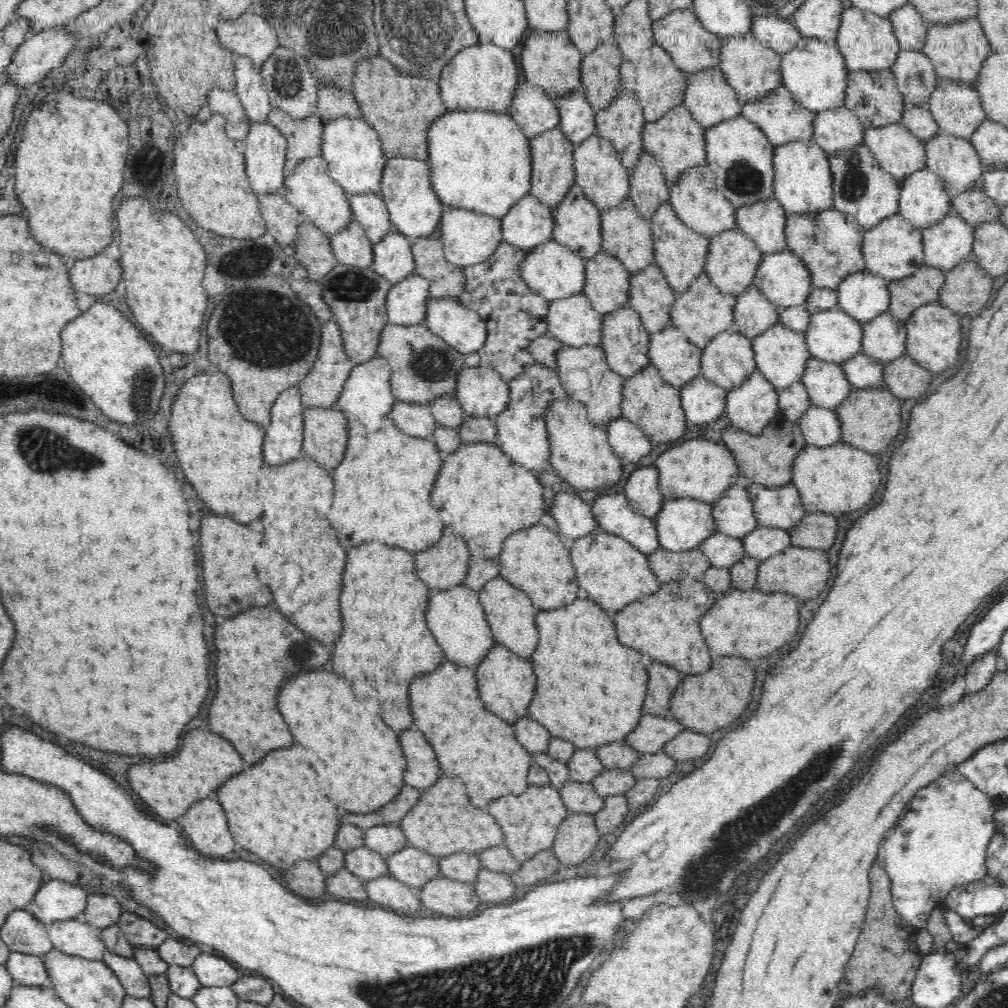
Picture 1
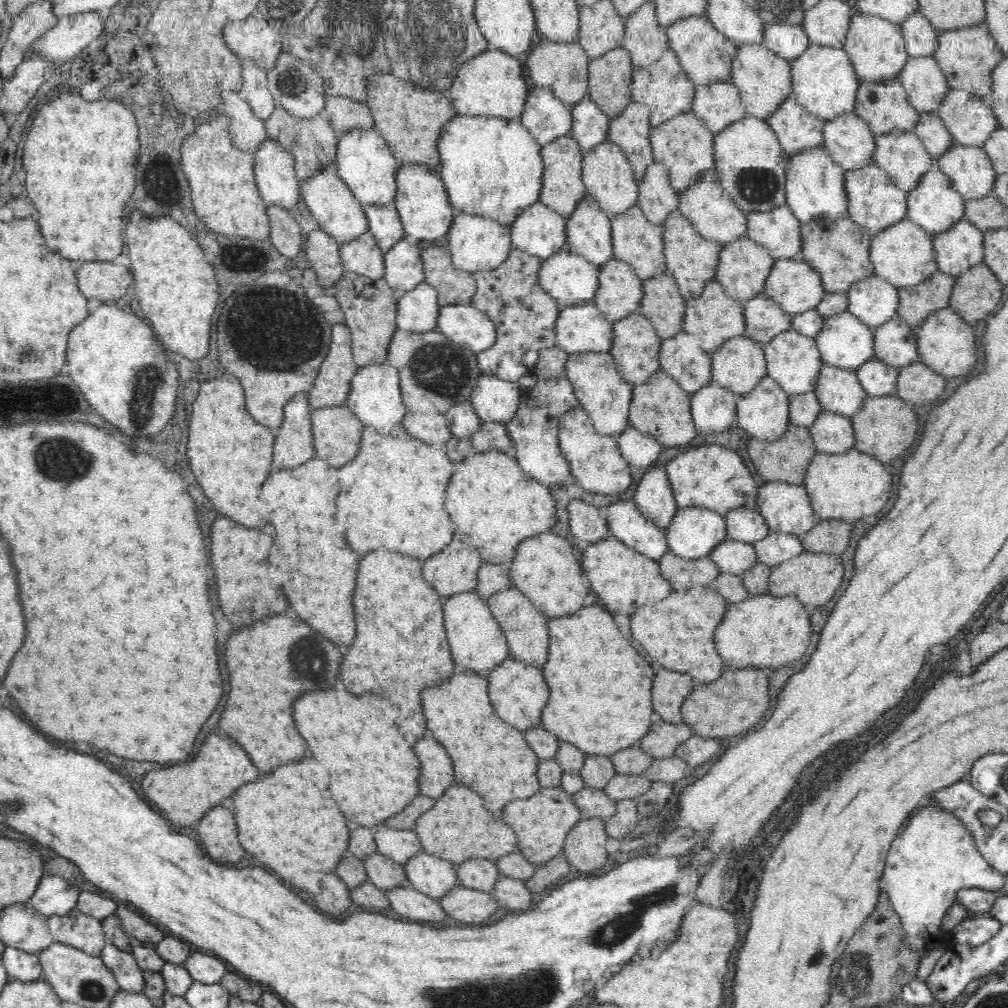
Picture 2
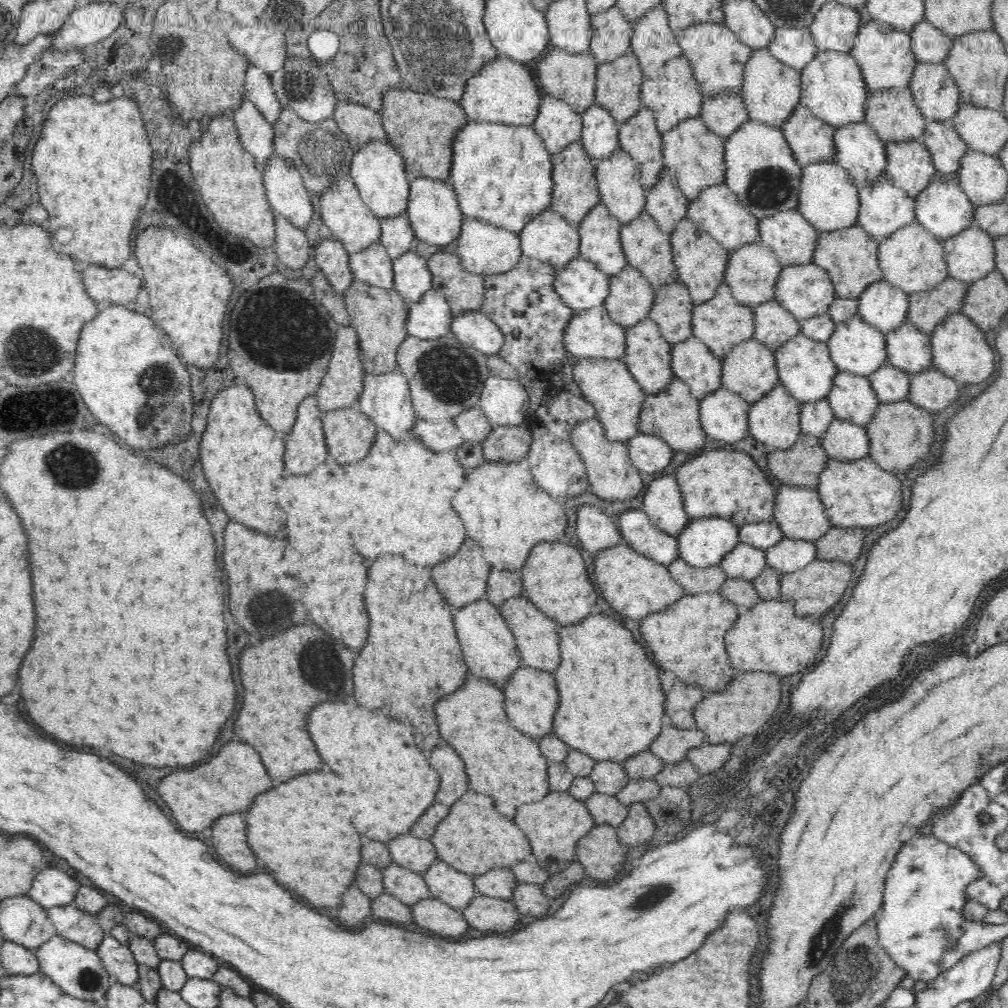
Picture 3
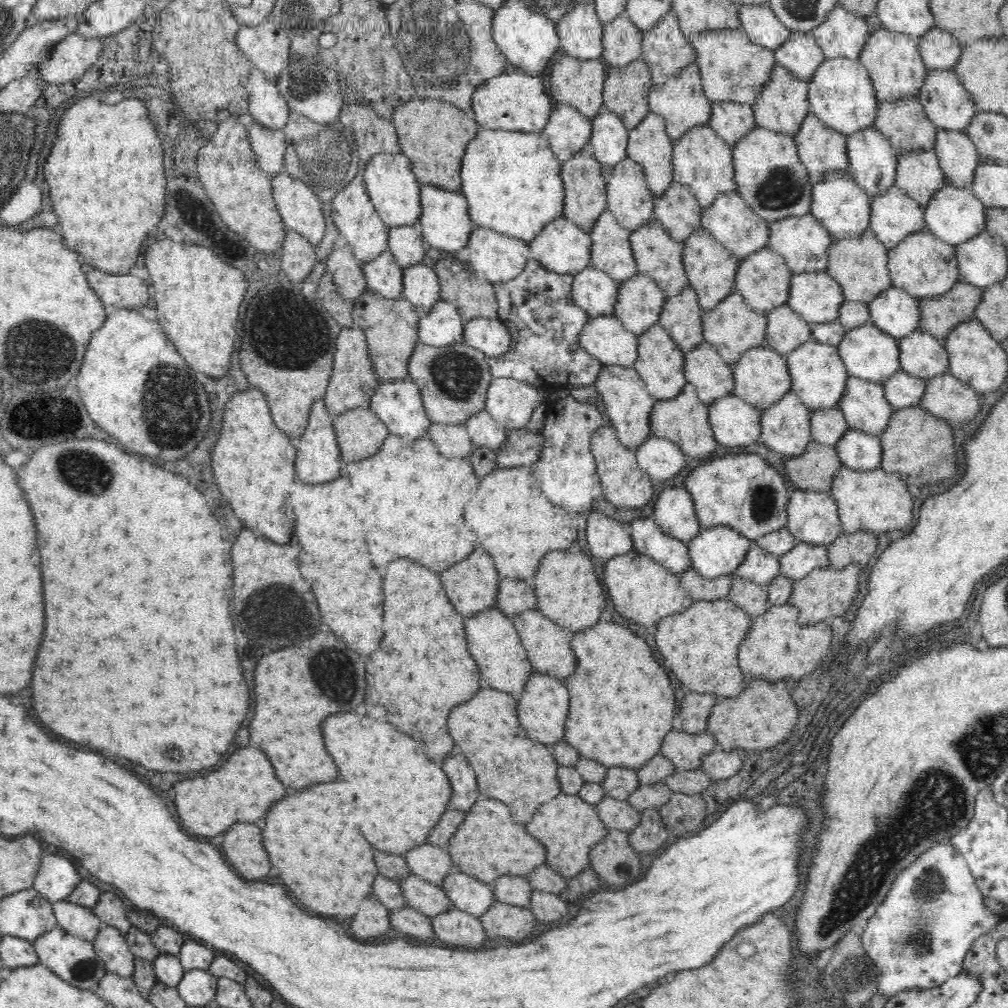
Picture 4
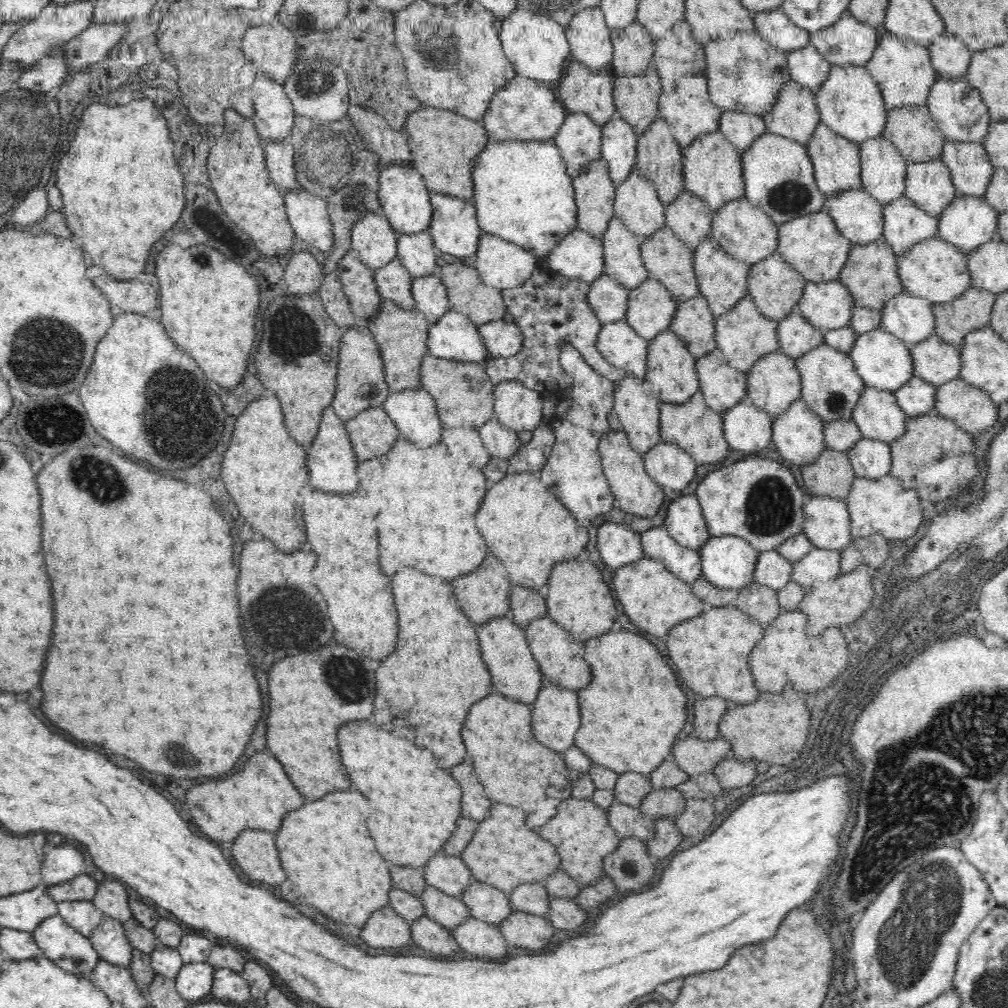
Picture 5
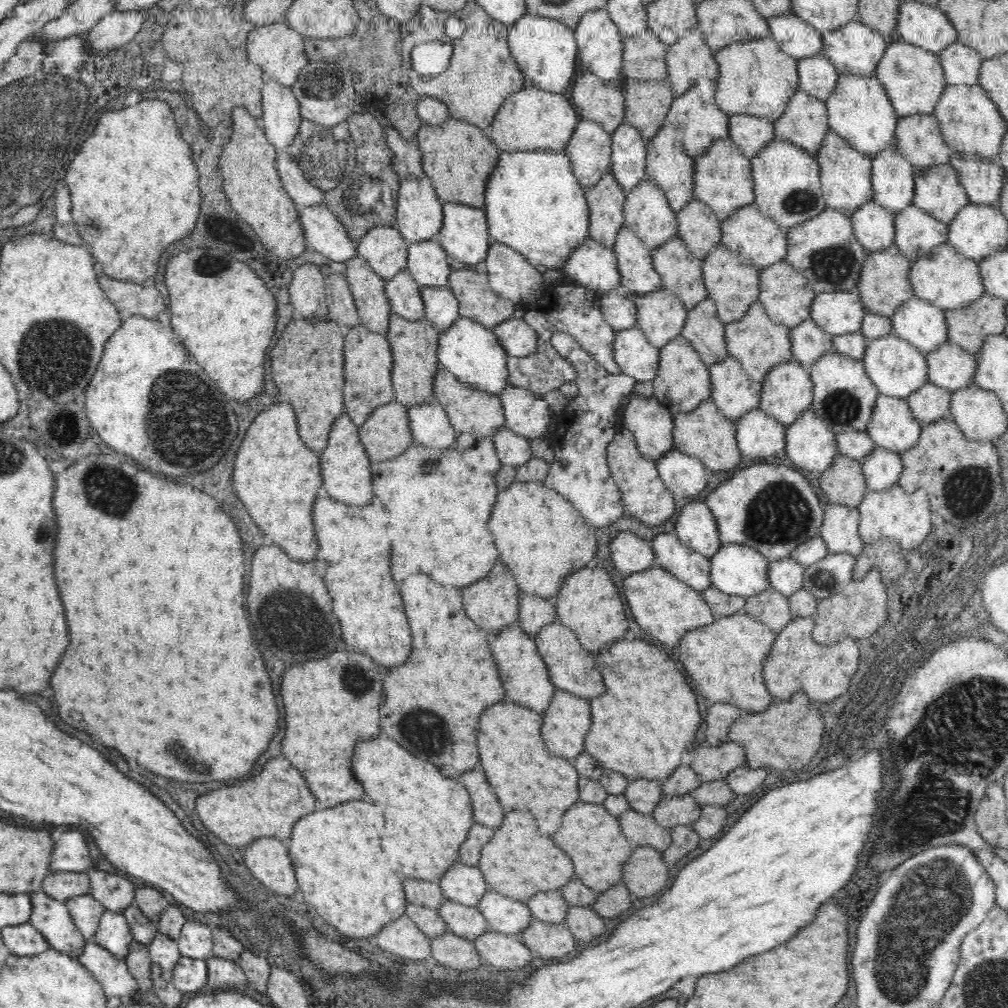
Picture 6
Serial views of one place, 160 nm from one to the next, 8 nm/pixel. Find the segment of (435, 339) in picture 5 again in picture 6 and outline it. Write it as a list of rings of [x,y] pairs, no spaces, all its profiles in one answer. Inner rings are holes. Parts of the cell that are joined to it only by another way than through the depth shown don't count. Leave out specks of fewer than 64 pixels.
[[[459,316],[437,336],[436,358],[438,364],[452,371],[460,381],[472,383],[478,389],[490,393],[499,392],[508,386],[505,379],[505,360],[509,357],[501,349],[491,329],[474,319]]]

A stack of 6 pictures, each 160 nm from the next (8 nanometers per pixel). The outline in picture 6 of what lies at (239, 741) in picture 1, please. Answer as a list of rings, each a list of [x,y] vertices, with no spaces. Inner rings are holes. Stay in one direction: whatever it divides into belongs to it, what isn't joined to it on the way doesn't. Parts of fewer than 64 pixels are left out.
[[[334,652],[318,660],[300,662],[282,674],[280,700],[284,710],[280,750],[304,776],[320,806],[360,798],[364,788],[352,778],[348,758],[352,756],[352,742],[356,738],[368,738],[368,734],[380,732],[378,708],[382,702],[382,682],[380,674],[376,674],[376,666],[372,666],[364,654],[354,652]]]

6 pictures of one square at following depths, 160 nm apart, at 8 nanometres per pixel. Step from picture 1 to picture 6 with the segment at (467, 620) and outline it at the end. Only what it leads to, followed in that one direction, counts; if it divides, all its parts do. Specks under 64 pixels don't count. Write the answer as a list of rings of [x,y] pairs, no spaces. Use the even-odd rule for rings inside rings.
[[[515,623],[502,627],[496,634],[490,634],[488,639],[489,649],[496,661],[497,672],[506,690],[506,696],[542,715],[556,687],[550,682],[545,662],[537,653],[533,639]]]

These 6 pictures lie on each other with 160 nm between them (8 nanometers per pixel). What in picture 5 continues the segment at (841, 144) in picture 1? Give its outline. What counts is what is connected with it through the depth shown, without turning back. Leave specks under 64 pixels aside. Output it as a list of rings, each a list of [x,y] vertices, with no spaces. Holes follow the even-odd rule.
[[[878,135],[857,143],[862,188],[882,206],[904,195],[908,162],[893,142]]]

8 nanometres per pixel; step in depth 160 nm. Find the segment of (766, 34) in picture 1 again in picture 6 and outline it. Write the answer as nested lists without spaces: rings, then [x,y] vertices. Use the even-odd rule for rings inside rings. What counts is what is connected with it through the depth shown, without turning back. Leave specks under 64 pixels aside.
[[[820,53],[797,59],[797,84],[820,101],[828,98],[840,72],[828,57]]]

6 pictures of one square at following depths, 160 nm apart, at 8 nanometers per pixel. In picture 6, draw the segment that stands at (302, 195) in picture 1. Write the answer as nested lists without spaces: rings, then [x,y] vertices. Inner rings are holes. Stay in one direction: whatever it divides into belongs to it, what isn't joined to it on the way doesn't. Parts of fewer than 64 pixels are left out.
[[[394,225],[373,226],[356,241],[360,255],[384,280],[406,269],[407,241]]]

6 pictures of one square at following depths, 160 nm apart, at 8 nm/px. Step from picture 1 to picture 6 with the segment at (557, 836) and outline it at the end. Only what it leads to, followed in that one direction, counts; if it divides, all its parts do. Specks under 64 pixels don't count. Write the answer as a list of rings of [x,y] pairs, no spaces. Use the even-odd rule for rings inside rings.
[[[632,845],[630,856],[621,866],[621,882],[631,895],[653,899],[666,886],[668,868],[654,847]]]

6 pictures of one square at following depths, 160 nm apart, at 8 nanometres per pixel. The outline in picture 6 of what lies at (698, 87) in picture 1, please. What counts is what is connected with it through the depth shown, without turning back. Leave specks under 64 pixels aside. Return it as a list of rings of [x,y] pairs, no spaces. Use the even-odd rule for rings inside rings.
[[[744,114],[729,115],[728,132],[728,137],[749,159],[775,137],[773,122],[763,117]]]

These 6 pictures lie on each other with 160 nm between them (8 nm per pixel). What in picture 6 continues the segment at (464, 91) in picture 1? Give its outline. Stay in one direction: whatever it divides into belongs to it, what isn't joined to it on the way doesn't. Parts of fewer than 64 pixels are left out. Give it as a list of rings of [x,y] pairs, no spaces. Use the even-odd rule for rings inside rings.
[[[538,87],[513,92],[501,103],[487,130],[488,137],[500,151],[565,150],[573,128],[580,120],[564,94],[551,93]]]

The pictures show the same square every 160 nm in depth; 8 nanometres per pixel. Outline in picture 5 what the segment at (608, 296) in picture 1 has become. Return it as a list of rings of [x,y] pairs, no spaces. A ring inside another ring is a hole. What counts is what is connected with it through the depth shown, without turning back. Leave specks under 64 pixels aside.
[[[648,276],[637,287],[629,289],[624,319],[642,338],[650,340],[660,331],[668,330],[676,304],[667,287],[657,279]]]

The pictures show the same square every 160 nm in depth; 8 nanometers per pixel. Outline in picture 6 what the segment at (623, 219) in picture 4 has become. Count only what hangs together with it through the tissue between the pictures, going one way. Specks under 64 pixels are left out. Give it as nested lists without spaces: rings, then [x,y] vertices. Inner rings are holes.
[[[648,178],[625,193],[624,224],[650,249],[677,234],[675,211],[665,200],[662,189]]]

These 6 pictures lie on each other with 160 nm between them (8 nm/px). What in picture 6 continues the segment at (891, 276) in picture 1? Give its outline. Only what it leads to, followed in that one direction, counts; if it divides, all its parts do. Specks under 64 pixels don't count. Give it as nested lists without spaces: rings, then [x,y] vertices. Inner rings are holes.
[[[947,242],[936,245],[930,254],[910,261],[908,278],[913,296],[927,300],[943,310],[965,307],[985,292],[977,263],[960,254]]]

